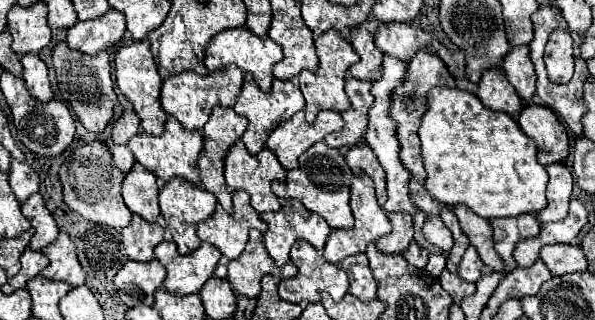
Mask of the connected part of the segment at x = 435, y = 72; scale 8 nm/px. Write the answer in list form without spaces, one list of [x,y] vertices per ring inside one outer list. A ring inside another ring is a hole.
[[[417,51],[417,55],[411,59],[409,69],[407,69],[407,83],[401,85],[393,93],[393,105],[391,105],[391,117],[399,123],[397,137],[399,137],[399,143],[401,143],[401,161],[413,173],[413,179],[411,179],[411,185],[409,185],[411,201],[417,203],[417,207],[423,209],[429,217],[433,217],[433,215],[437,217],[443,205],[435,203],[435,199],[431,199],[431,195],[427,195],[427,189],[423,187],[423,179],[427,177],[427,173],[425,173],[425,167],[423,167],[423,157],[421,157],[421,149],[419,149],[417,129],[419,129],[423,113],[427,111],[427,93],[429,93],[431,87],[439,87],[439,85],[441,87],[455,87],[455,81],[453,81],[451,73],[449,73],[447,65],[433,53]]]

